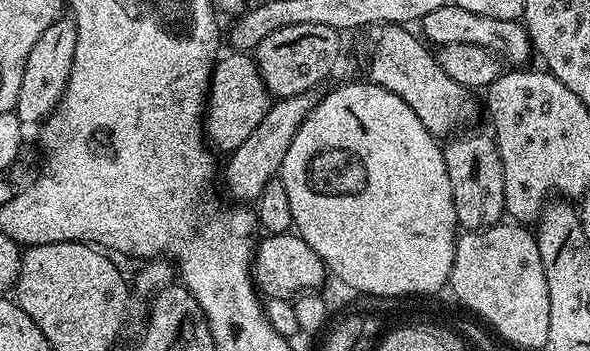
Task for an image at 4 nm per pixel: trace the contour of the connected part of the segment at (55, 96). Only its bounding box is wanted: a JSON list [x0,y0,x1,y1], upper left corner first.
[16,17,78,125]

